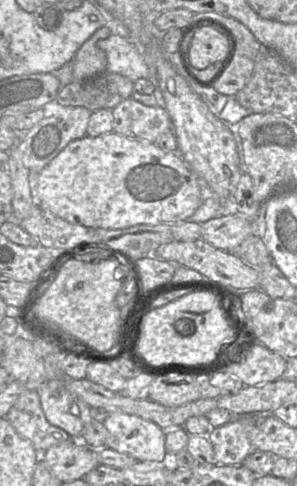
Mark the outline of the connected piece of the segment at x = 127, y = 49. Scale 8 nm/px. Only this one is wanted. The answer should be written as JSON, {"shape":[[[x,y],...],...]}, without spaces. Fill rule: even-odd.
{"shape":[[[110,35],[96,45],[106,53],[107,72],[121,74],[133,82],[148,79],[148,65],[131,38]]]}

